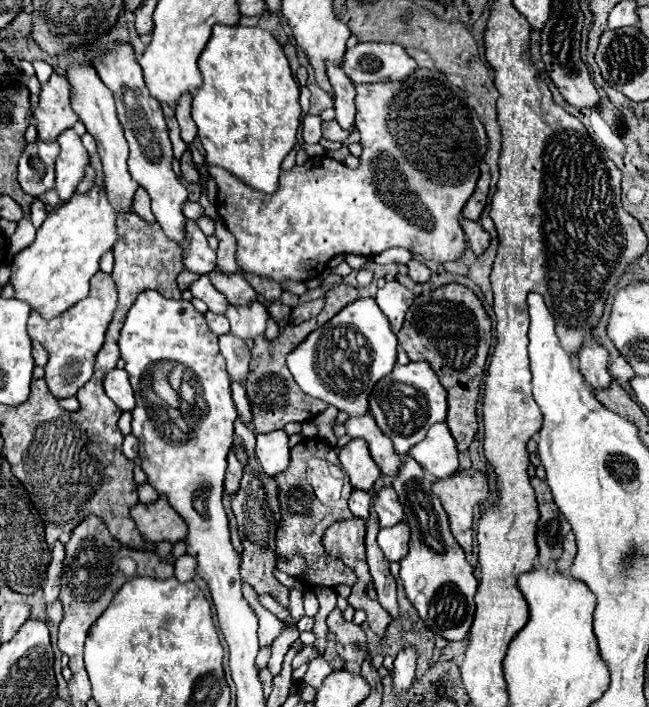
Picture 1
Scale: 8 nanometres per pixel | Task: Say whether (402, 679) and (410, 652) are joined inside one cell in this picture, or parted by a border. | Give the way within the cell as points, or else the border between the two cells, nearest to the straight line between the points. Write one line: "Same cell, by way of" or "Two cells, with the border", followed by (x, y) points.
Same cell, by way of (403, 665)

